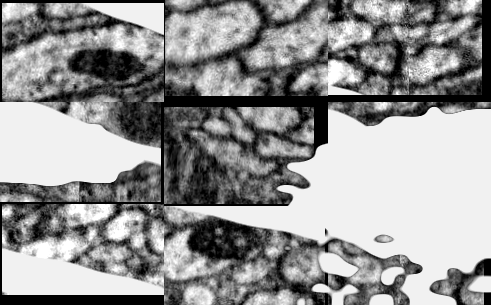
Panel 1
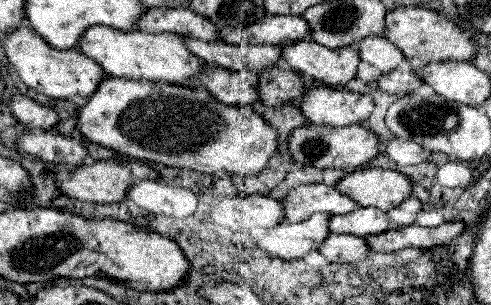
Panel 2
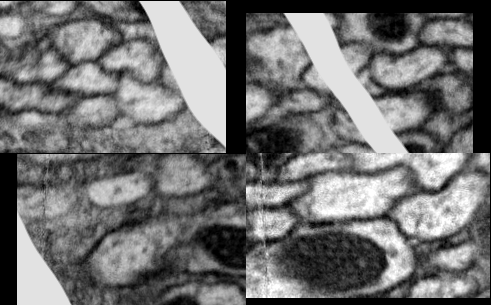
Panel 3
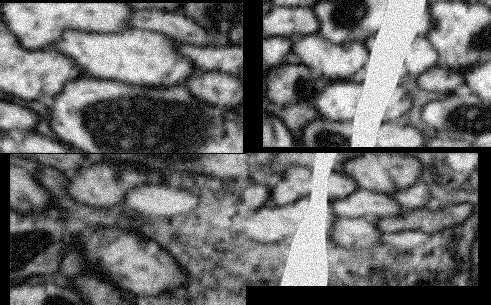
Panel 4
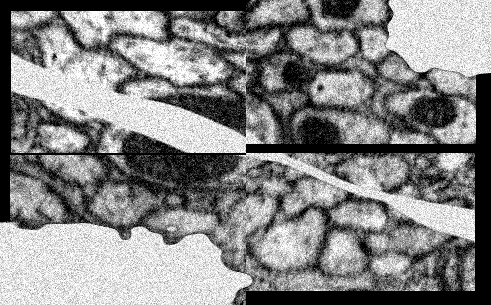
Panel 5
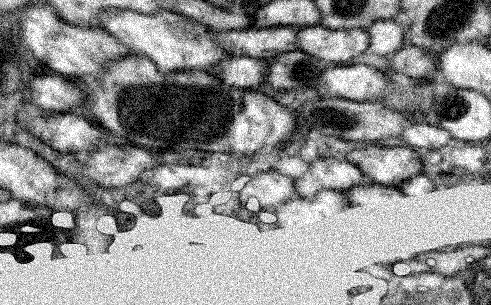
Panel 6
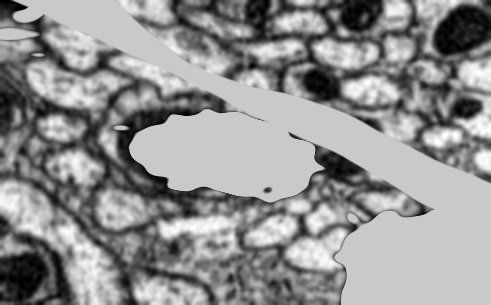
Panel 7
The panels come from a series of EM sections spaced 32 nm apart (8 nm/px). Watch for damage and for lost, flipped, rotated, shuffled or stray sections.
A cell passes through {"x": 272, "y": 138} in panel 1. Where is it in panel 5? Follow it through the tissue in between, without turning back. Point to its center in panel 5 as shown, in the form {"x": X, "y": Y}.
{"x": 360, "y": 214}

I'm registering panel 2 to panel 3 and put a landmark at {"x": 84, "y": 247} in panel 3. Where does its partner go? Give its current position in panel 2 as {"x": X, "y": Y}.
{"x": 197, "y": 256}

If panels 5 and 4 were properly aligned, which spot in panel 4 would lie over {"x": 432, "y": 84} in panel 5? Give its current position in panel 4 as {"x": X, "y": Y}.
{"x": 476, "y": 92}

